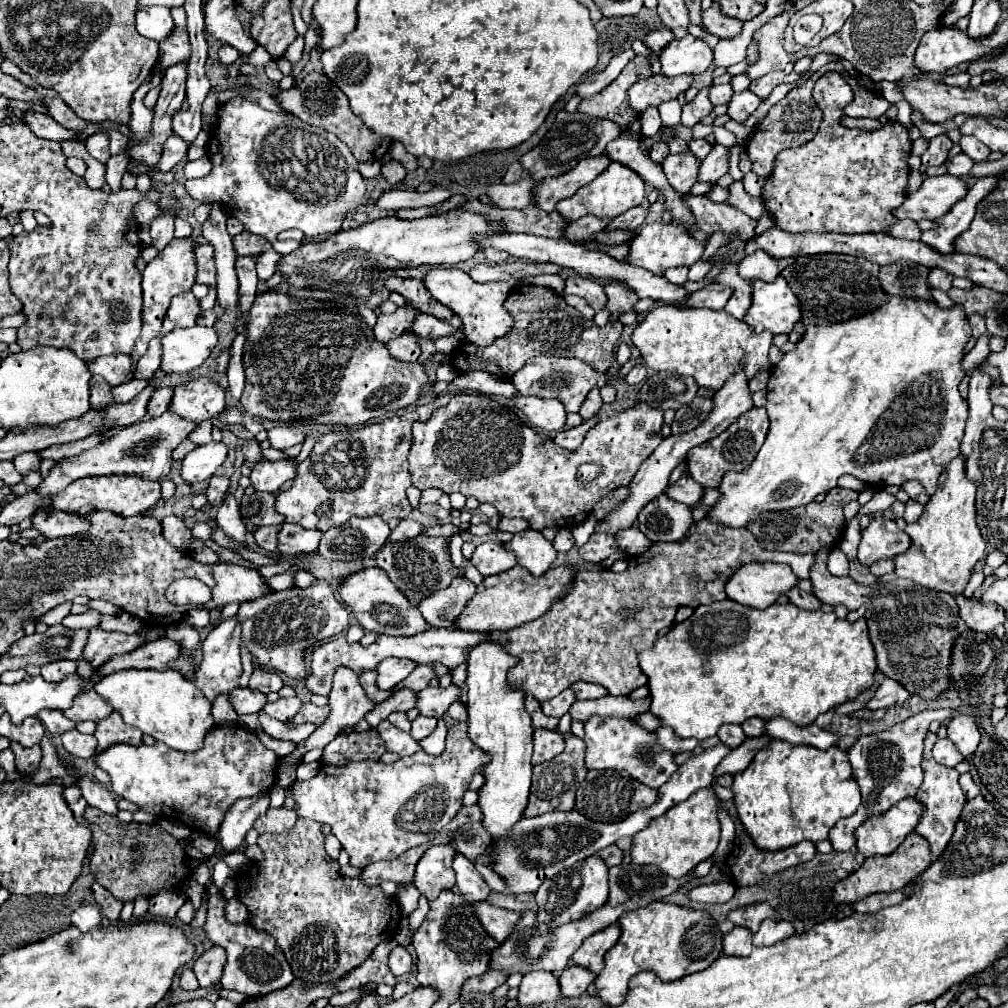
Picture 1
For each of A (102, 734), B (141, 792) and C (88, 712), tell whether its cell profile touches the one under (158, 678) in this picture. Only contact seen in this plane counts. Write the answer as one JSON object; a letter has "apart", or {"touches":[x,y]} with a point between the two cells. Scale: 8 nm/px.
{"A":{"touches":[126,723]},"B":{"touches":[183,750]},"C":{"touches":[103,699]}}

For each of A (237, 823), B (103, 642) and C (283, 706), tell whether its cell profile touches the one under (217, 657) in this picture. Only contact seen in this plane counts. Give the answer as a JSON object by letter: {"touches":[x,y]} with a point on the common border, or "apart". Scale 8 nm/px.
{"A":"apart","B":"apart","C":"apart"}

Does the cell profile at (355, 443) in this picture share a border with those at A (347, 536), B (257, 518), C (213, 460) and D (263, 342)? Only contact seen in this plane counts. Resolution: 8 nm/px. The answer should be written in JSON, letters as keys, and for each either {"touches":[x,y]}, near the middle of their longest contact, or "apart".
{"A":{"touches":[356,516]},"B":{"touches":[277,510]},"C":"apart","D":{"touches":[377,420]}}

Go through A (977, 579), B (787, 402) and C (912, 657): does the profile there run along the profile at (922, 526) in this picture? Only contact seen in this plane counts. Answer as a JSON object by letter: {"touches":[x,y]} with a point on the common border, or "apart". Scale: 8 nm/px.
{"A":{"touches":[968,582]},"B":{"touches":[942,473]},"C":{"touches":[925,586]}}

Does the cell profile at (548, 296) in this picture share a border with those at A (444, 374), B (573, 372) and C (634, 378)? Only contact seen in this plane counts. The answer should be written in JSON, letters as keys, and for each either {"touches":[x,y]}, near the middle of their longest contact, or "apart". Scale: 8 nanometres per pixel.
{"A":{"touches":[452,367]},"B":{"touches":[583,362]},"C":"apart"}

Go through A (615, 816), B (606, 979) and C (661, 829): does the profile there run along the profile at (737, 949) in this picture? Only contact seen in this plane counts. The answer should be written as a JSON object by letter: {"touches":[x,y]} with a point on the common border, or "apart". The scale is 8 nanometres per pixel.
{"A":"apart","B":{"touches":[721,944]},"C":"apart"}

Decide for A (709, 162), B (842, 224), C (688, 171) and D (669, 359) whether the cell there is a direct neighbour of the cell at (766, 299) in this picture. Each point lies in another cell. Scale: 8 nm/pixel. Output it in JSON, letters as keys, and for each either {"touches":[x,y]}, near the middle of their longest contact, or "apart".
{"A":"apart","B":"apart","C":"apart","D":{"touches":[757,332]}}

